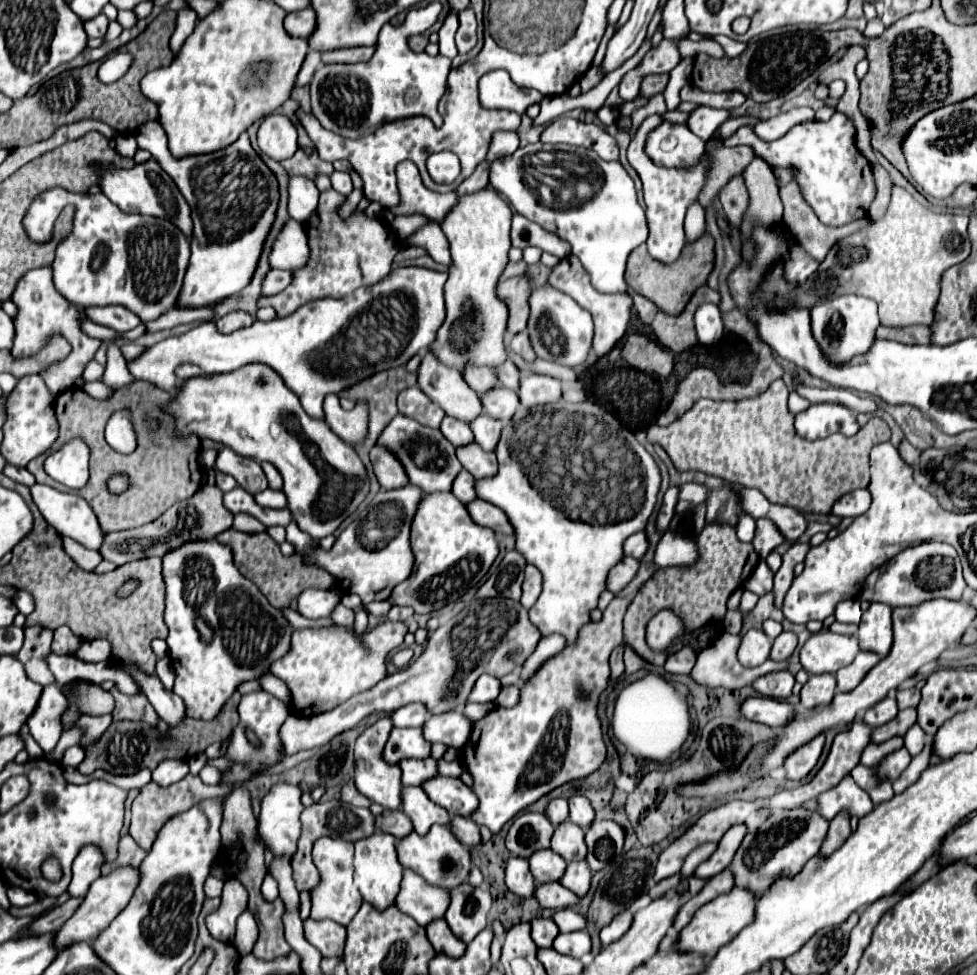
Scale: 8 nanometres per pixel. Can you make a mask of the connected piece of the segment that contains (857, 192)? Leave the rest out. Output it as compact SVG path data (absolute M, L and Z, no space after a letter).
M834 113L826 123L808 121L794 125L784 137L776 141L762 141L754 133L754 125L744 125L732 137L728 137L724 145L750 145L758 157L766 159L766 163L796 169L796 181L802 187L810 207L816 211L818 219L824 225L840 227L864 217L876 195L870 163L862 153L858 153L854 137L856 127L852 125L852 121L842 113Z

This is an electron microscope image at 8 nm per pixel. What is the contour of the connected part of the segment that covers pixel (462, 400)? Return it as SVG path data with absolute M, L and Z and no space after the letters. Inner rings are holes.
M428 351L418 367L418 387L428 395L432 403L436 403L446 415L470 423L482 411L482 403L462 379L462 373L454 367L444 365L442 361Z

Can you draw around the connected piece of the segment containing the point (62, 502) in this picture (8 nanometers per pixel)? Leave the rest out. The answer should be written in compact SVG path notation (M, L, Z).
M32 485L32 499L44 519L54 527L60 535L72 537L86 549L96 549L102 545L102 529L96 521L90 505L74 495L62 493L48 485Z

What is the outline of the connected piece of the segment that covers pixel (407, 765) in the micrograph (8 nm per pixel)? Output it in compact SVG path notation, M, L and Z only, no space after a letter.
M402 759L398 763L402 769L402 783L404 785L422 785L426 779L432 779L436 771L436 759Z

